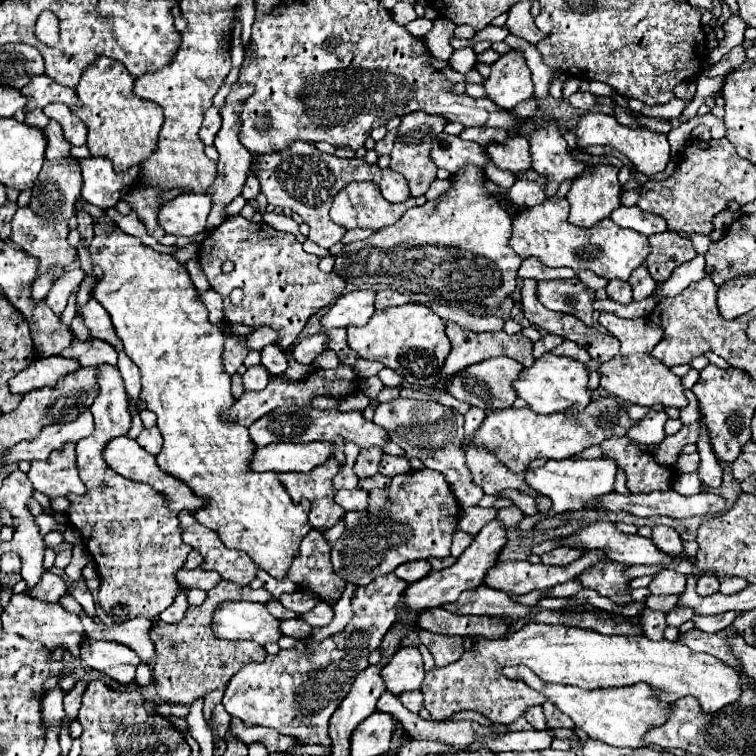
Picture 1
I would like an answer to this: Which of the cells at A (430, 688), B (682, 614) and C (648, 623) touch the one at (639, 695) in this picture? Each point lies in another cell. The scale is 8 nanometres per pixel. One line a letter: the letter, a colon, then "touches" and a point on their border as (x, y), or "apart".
A: touches (570, 684)
B: apart
C: apart

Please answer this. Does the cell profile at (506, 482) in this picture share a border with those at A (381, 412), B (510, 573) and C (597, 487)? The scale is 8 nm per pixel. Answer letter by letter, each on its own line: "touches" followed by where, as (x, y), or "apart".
A: touches (470, 473)
B: apart
C: touches (535, 489)

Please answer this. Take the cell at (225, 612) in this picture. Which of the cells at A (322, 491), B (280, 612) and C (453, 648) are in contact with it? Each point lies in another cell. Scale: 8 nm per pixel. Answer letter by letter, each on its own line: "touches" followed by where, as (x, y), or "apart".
A: apart
B: touches (271, 613)
C: apart

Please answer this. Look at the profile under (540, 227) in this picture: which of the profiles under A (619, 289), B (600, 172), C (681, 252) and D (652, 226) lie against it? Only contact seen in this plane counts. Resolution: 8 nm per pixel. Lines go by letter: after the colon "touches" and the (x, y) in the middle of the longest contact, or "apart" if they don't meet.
A: touches (618, 278)
B: touches (578, 224)
C: touches (650, 250)
D: touches (627, 227)

